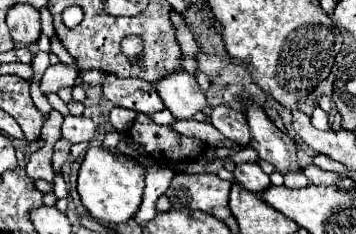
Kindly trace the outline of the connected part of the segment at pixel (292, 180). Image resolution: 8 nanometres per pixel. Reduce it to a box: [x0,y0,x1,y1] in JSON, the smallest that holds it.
[284,172,308,188]

